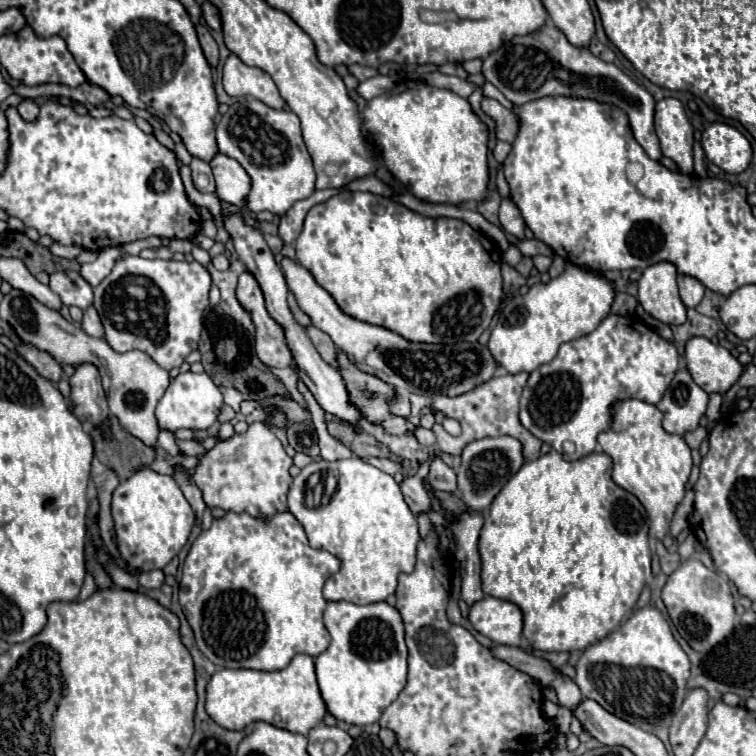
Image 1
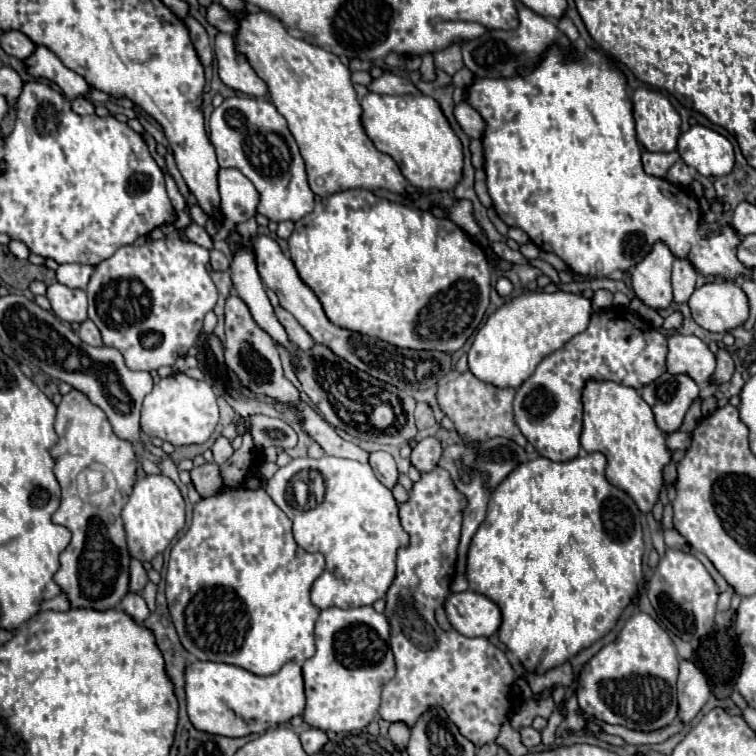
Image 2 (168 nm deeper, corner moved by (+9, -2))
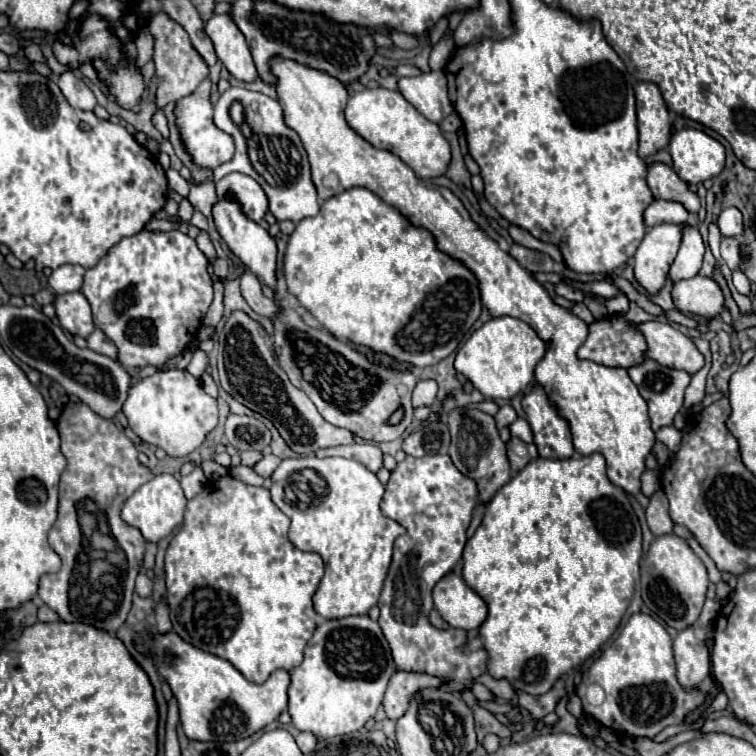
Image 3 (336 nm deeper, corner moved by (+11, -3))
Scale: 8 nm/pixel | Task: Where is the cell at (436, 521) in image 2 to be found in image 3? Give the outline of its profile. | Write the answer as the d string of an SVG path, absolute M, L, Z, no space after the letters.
M447 454L423 458L405 456L405 460L397 462L395 470L391 470L381 500L381 512L407 528L407 534L395 540L393 562L379 596L379 626L391 646L397 668L445 678L443 688L447 692L469 688L471 680L485 672L487 662L485 650L471 652L463 648L467 646L463 630L437 630L429 624L433 606L431 590L461 560L477 502L479 490L475 480L461 474Z

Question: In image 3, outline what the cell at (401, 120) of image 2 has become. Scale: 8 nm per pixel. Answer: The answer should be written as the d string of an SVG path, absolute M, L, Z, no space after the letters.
M365 88L353 94L345 108L347 124L369 144L375 148L393 152L399 156L407 166L413 168L417 178L435 178L447 172L451 160L451 148L441 128L421 116L413 104L409 104L399 90L385 90L385 88Z

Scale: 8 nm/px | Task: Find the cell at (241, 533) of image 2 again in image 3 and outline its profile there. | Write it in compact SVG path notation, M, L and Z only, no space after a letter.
M227 474L207 482L205 490L189 500L183 526L165 554L173 630L185 642L229 660L253 684L263 684L273 670L291 670L301 664L303 648L315 632L313 594L323 578L323 560L297 550L287 538L287 528L289 518L273 504L267 488L249 486Z

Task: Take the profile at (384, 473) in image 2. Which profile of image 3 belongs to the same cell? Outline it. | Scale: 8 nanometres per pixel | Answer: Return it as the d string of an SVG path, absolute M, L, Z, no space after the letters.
M349 444L349 446L333 446L333 448L323 448L323 450L317 450L315 456L319 458L325 458L325 456L343 456L343 458L353 458L357 462L361 462L367 470L371 472L377 472L383 462L383 452L373 446L373 444Z

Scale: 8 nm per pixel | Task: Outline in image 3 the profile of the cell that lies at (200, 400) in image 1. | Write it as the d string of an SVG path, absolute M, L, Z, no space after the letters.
M159 370L153 376L147 376L139 382L133 382L129 392L127 392L127 400L123 404L123 414L127 416L129 428L147 444L155 444L159 448L163 448L169 456L187 456L191 454L195 448L199 448L205 440L205 436L217 426L217 400L211 398L203 388L199 378L191 376L187 370Z

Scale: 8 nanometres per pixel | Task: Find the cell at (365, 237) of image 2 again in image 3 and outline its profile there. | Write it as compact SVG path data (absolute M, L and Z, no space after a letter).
M349 188L341 194L325 200L321 204L321 210L319 210L317 216L301 220L297 224L295 232L289 236L287 252L285 252L285 258L283 258L283 270L285 270L287 292L293 294L297 298L297 302L301 304L301 308L305 308L333 338L343 340L343 342L351 342L351 344L357 344L357 346L365 346L365 348L369 348L373 352L379 352L379 354L387 354L387 356L395 358L397 362L411 364L413 368L425 368L425 366L437 364L439 360L447 358L463 342L463 338L465 338L463 334L469 332L469 328L479 318L481 308L483 308L481 298L479 298L477 278L461 262L457 262L451 256L439 252L435 248L435 240L429 232L425 232L423 228L415 228L407 218L401 216L401 212L397 212L393 206L385 204L379 196L375 196L367 188Z

